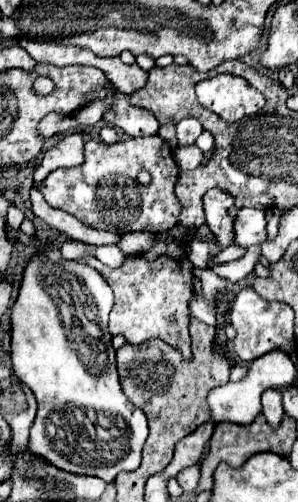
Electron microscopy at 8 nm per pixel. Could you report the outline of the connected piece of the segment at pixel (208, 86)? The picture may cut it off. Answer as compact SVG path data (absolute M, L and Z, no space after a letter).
M220 74L196 84L198 100L204 108L220 114L228 124L256 114L264 106L264 96L244 78Z

